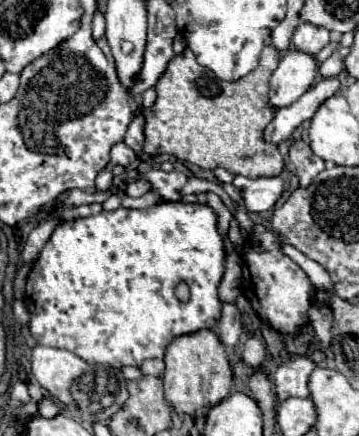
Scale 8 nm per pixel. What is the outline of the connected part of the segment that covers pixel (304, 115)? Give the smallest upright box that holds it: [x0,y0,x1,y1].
[263,78,341,146]

